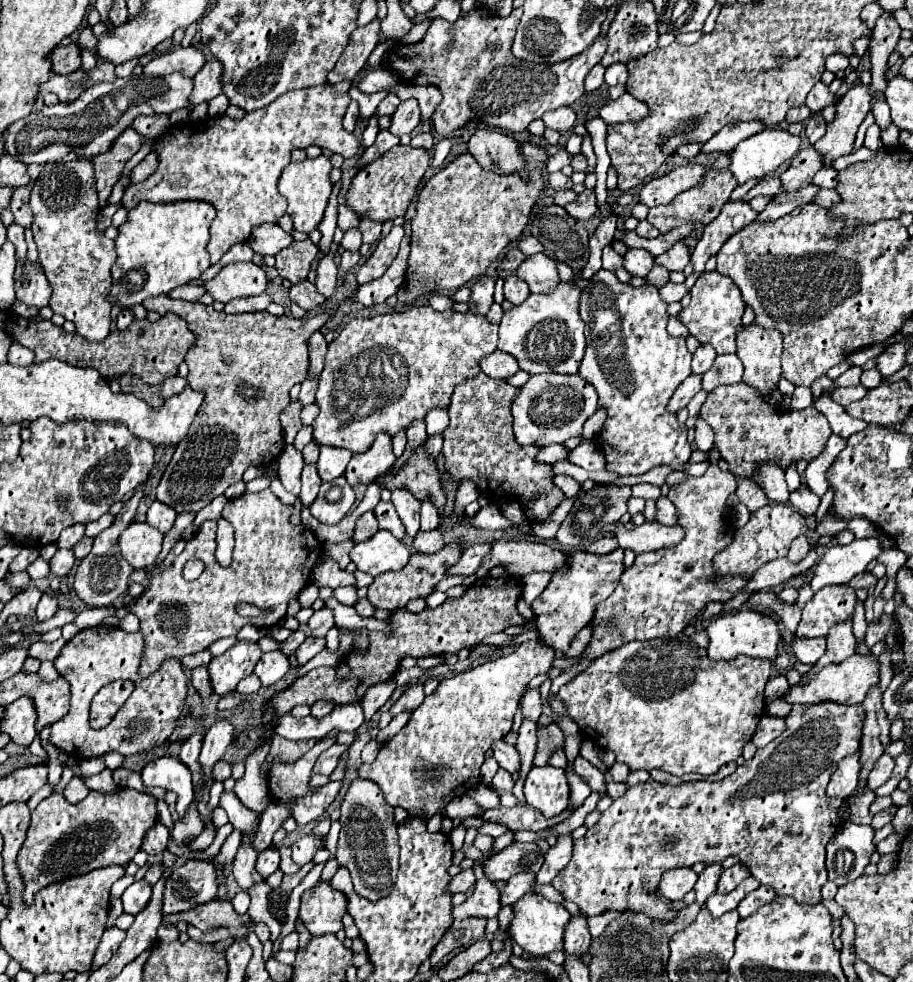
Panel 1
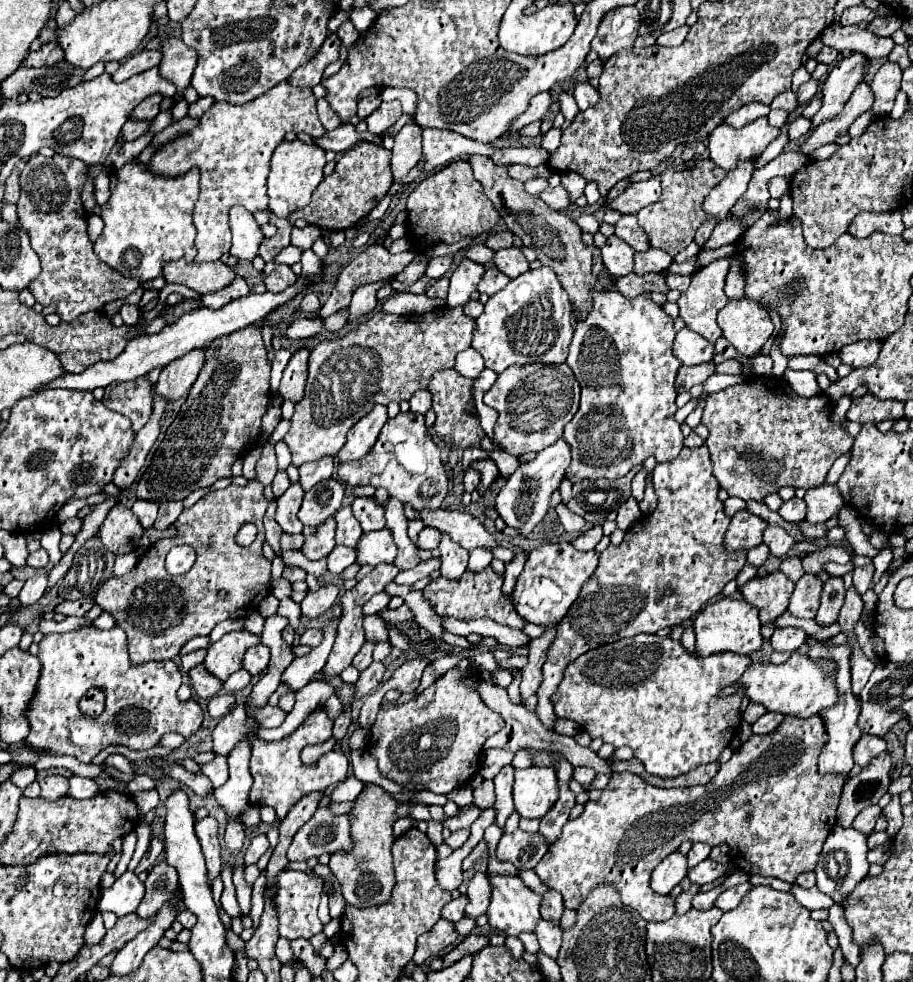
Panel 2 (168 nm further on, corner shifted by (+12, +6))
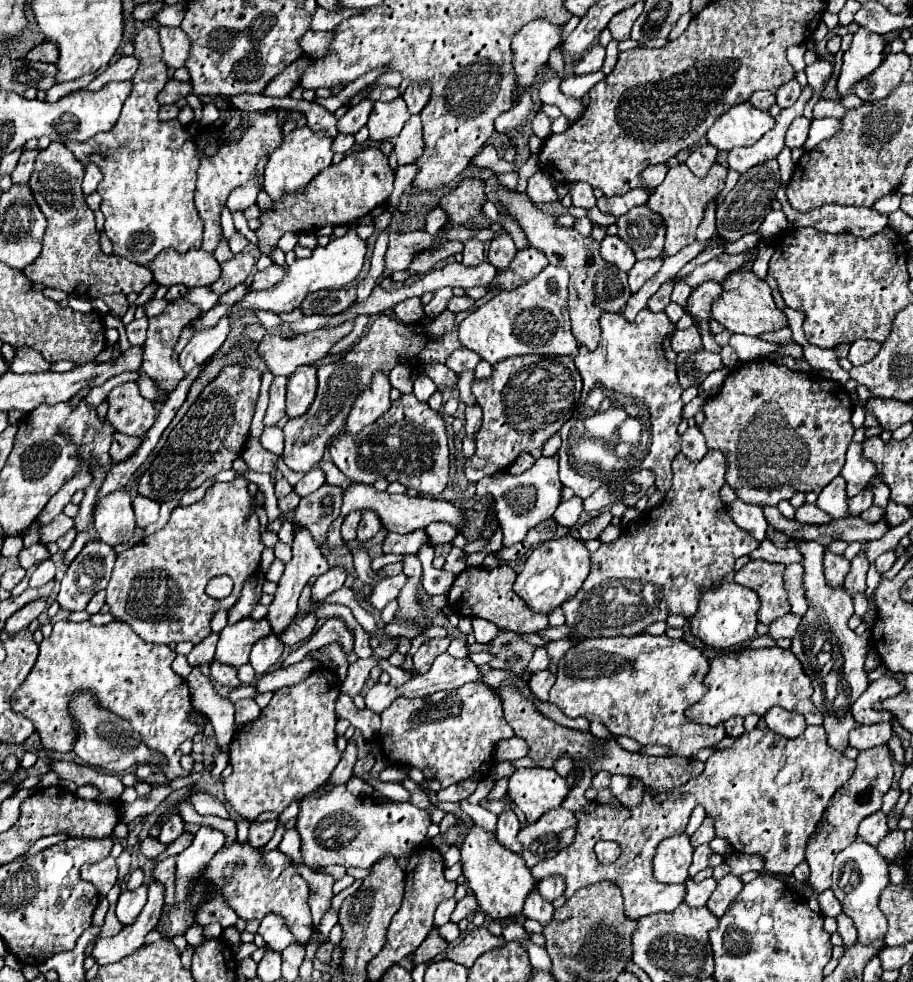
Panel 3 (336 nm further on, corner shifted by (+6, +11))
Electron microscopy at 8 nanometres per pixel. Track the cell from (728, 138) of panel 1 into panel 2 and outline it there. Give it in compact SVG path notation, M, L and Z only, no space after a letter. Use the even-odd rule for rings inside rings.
M747 103L747 105L743 105L737 111L733 111L727 117L727 125L731 125L731 127L743 127L743 125L747 125L747 123L751 123L751 121L767 115L769 109L771 107L769 105L763 105L763 103Z

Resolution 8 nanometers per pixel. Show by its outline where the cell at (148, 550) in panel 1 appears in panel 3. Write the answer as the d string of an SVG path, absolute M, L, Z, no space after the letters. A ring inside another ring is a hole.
M117 490L97 502L95 530L97 538L109 546L119 546L133 538L137 524L131 498L125 490Z

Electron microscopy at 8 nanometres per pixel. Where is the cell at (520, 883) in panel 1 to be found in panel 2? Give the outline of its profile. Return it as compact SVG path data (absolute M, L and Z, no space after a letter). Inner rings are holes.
M475 873L475 877L469 883L467 889L467 907L465 907L465 917L479 917L487 911L487 903L489 903L489 883L487 883L487 875L485 873Z

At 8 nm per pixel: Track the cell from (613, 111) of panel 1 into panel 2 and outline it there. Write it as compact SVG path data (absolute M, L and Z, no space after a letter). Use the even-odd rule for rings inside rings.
M587 81L575 83L575 87L573 87L573 97L575 97L575 101L577 101L577 105L579 105L581 111L587 109L587 107L593 107L593 105L597 103L597 99L599 99L597 89L595 89L593 85L589 85Z

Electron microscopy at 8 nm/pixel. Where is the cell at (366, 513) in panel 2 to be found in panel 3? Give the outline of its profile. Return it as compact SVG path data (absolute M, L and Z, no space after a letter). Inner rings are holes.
M365 510L362 512L361 522L357 528L357 538L359 540L369 540L371 536L375 536L381 530L381 520L377 514L372 510Z

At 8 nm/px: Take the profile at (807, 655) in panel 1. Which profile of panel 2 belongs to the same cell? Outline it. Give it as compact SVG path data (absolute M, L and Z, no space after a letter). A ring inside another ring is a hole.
M777 627L771 635L771 647L775 651L797 651L803 645L805 631L795 627Z

